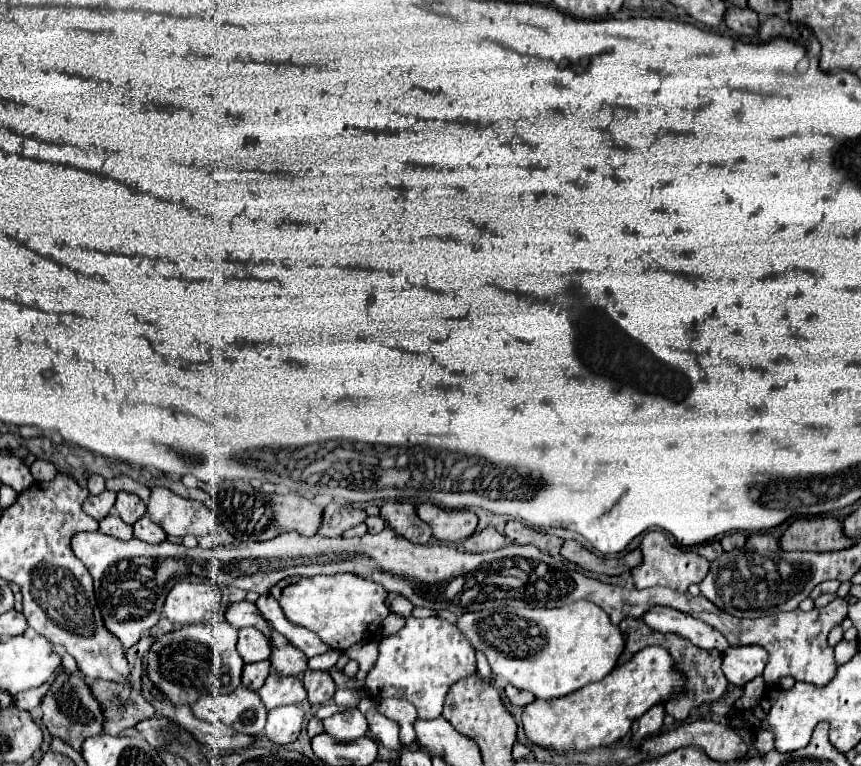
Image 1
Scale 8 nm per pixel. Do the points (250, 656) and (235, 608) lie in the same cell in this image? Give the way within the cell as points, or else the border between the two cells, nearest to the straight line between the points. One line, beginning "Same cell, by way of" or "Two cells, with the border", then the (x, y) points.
Two cells, with the border (238, 630), (246, 627), (255, 627), (256, 629), (259, 629), (270, 640)

